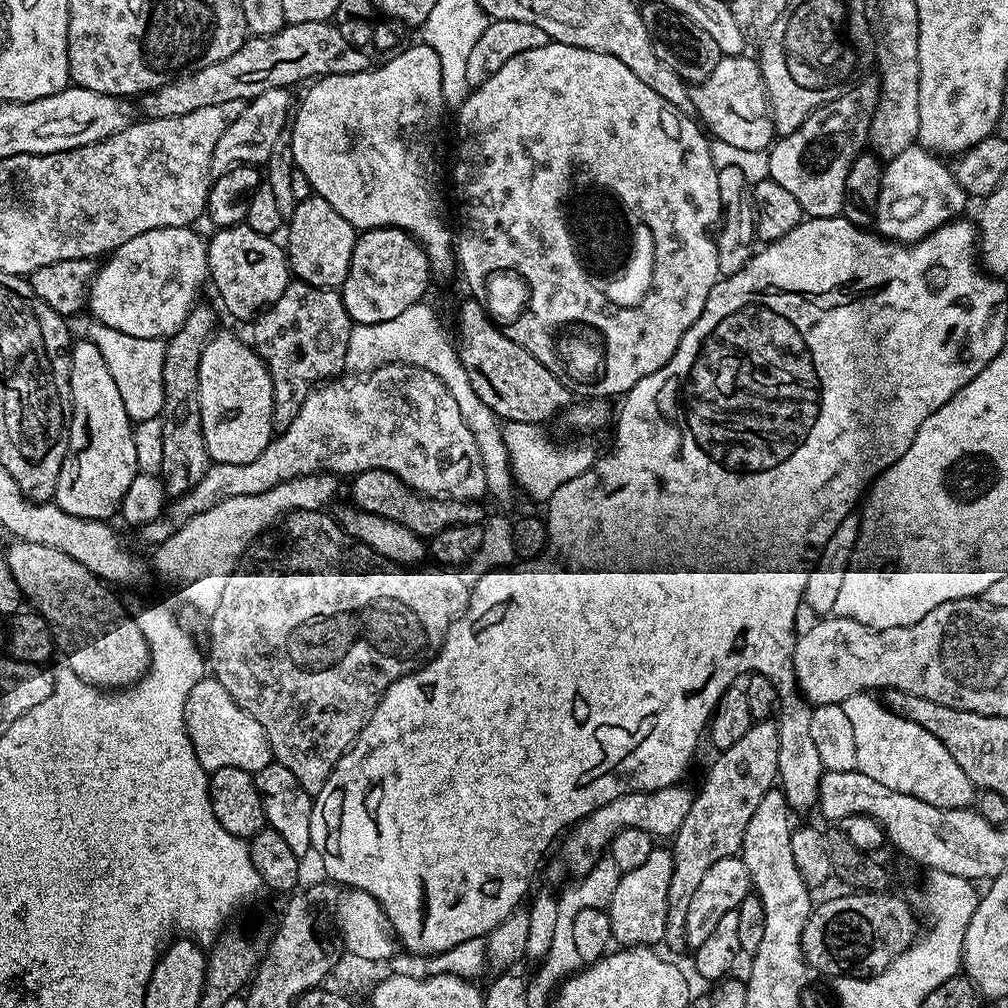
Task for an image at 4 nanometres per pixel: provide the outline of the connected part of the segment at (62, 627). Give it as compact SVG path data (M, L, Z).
M17 539L6 550L10 574L20 587L20 595L28 600L33 609L48 623L57 649L64 651L66 667L74 670L86 683L101 690L123 690L143 678L148 671L148 643L138 626L135 615L124 609L124 604L115 596L113 589L100 577L86 570L82 562L74 562L70 554L54 550L54 546L42 546L38 542Z

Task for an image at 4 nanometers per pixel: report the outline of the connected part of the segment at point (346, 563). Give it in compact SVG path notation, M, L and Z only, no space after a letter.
M324 510L287 513L283 517L282 525L284 524L284 540L288 543L288 548L260 548L256 553L253 551L229 574L226 590L222 590L222 602L218 602L218 606L210 613L209 620L212 621L208 624L208 650L206 648L206 660L210 665L211 675L222 686L226 686L226 694L230 694L230 698L234 698L234 702L238 702L238 706L242 706L242 710L246 710L246 714L250 714L250 718L254 718L254 722L258 722L258 726L266 730L273 761L286 766L286 770L290 770L290 774L294 774L294 778L302 782L302 790L313 794L322 790L322 786L336 769L337 762L348 753L388 687L436 657L450 626L466 610L470 591L469 581L464 581L456 573L459 571L449 570L444 566L424 568L425 566L395 564L394 561L378 555L373 548L368 548L350 534L346 534L340 527L339 519L335 515L327 516L326 513Z

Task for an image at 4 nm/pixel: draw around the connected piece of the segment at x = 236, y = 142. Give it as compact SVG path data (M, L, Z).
M271 88L245 103L242 114L238 114L238 118L234 118L234 122L230 122L230 126L226 126L226 130L218 138L218 146L214 146L210 169L213 177L226 174L226 170L234 170L240 164L253 166L266 164L274 142L284 129L289 127L290 117L294 112L292 94L287 88Z

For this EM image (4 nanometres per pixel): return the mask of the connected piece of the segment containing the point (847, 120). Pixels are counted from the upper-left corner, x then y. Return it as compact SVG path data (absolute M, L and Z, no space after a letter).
M865 75L837 100L811 112L794 134L779 137L767 149L768 179L798 198L805 217L830 218L843 213L846 174L850 174L854 158L865 151L879 97L879 79Z

